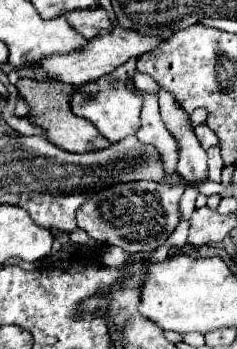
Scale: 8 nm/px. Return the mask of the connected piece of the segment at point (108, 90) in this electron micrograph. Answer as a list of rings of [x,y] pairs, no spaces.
[[[136,59],[128,61],[126,65],[118,67],[112,75],[102,77],[98,81],[90,81],[86,83],[86,89],[90,89],[90,93],[94,93],[94,101],[82,101],[82,97],[72,97],[72,111],[78,117],[88,119],[90,123],[94,123],[94,127],[112,143],[136,135],[140,129],[140,111],[142,111],[142,97],[138,97],[130,87],[128,81],[132,81],[134,77],[134,67],[136,67]]]

